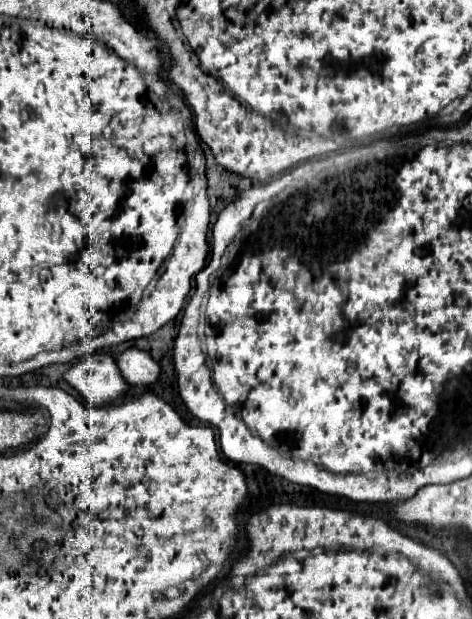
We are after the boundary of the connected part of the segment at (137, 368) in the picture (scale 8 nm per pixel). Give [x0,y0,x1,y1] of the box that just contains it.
[118,348,160,386]

